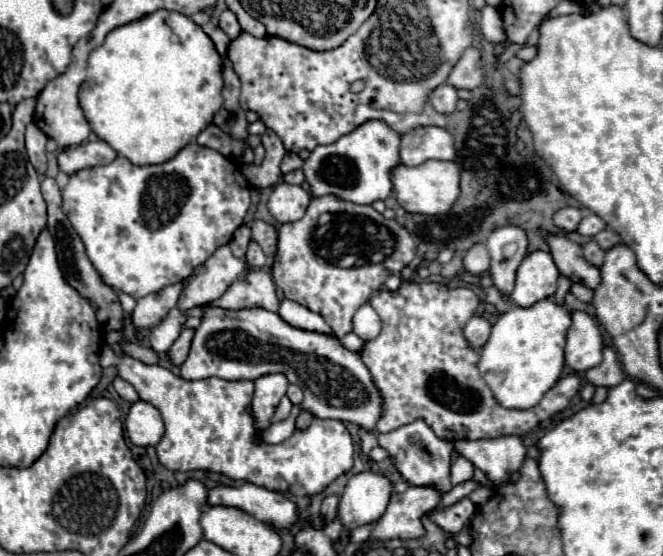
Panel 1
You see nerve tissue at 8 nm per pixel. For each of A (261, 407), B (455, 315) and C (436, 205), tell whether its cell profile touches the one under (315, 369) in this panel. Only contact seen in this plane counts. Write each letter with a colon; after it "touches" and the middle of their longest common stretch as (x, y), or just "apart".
A: touches (274, 373)
B: touches (376, 387)
C: apart

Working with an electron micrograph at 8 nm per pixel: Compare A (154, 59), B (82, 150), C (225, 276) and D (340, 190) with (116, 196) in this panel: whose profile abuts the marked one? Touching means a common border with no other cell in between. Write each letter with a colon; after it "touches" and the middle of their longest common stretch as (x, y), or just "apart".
A: touches (155, 163)
B: touches (91, 167)
C: touches (204, 260)
D: apart

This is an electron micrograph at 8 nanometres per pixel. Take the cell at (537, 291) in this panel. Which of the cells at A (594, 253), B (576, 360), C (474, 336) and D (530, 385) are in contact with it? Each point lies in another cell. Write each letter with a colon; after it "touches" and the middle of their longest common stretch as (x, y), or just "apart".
A: apart
B: apart
C: apart
D: touches (533, 303)

